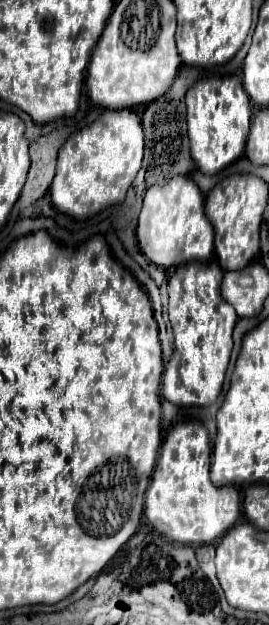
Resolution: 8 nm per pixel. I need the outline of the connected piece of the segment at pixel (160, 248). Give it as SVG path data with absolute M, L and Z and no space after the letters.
M174 176L164 186L150 186L136 228L142 254L156 266L170 270L188 262L208 262L214 254L214 228L204 214L204 196L188 176Z

